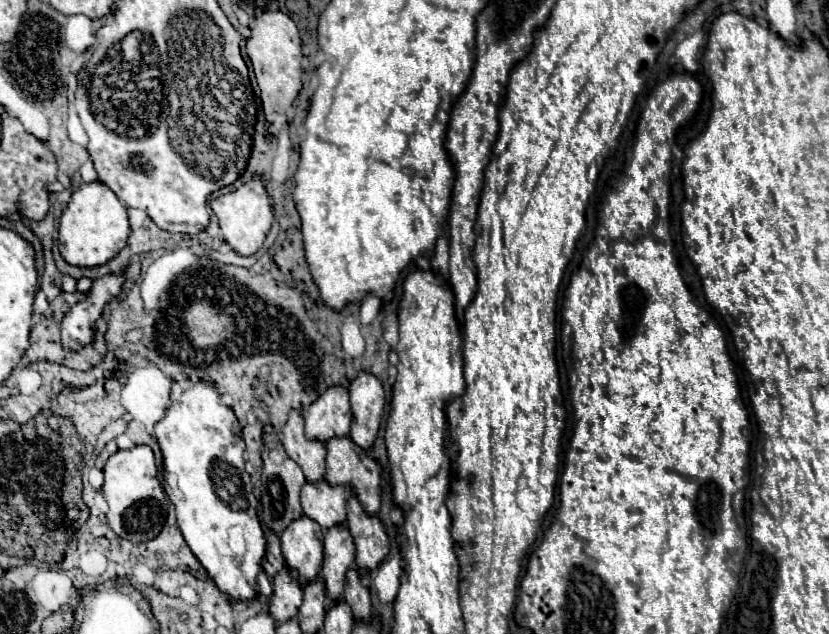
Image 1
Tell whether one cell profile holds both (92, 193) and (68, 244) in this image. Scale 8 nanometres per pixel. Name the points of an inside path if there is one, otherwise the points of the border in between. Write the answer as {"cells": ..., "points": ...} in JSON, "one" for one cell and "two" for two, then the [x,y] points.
{"cells":"one","points":[[81,221]]}

